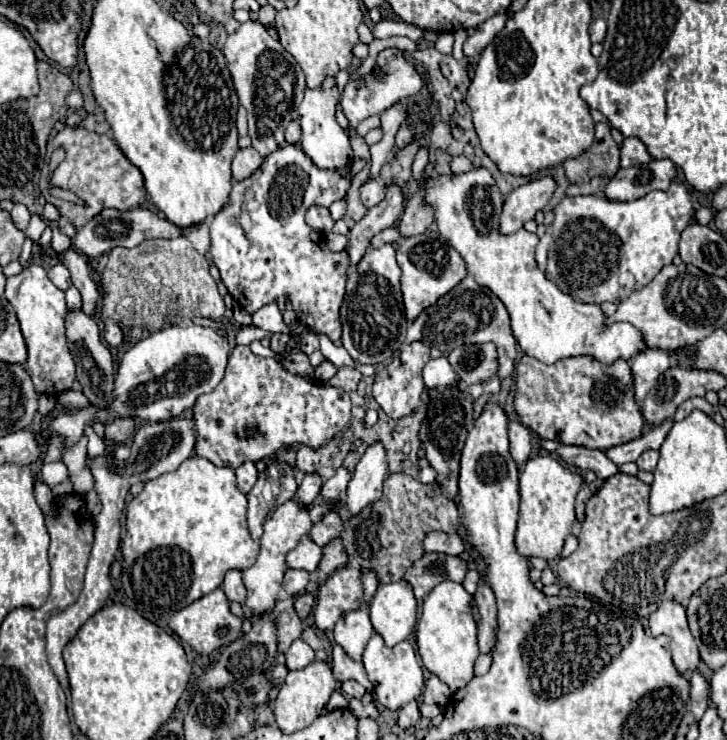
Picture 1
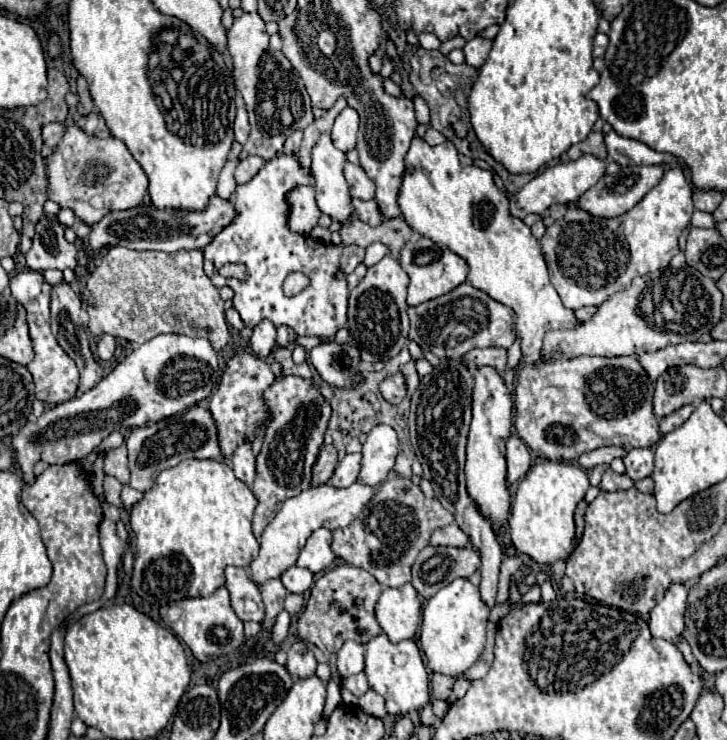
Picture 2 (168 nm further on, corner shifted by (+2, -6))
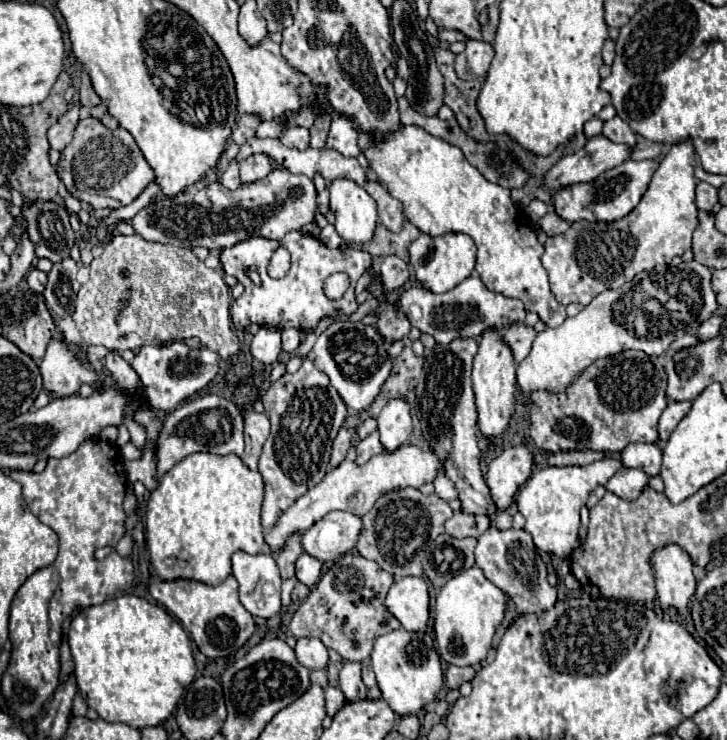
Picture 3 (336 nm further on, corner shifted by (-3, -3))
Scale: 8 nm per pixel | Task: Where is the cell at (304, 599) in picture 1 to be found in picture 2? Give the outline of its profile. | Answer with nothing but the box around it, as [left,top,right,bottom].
[285,593,303,615]

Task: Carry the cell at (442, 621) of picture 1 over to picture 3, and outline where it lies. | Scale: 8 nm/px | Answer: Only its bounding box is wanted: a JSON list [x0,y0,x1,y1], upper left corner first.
[434,566,506,666]

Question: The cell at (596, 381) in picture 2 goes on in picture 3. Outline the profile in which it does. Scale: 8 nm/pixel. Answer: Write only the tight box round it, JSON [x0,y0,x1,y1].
[528,350,668,454]

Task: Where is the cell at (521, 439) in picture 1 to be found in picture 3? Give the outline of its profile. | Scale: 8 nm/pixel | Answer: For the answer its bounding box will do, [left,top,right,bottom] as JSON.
[486,444,532,510]

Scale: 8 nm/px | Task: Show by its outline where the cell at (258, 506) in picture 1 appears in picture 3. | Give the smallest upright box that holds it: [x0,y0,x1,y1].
[258,358,346,530]

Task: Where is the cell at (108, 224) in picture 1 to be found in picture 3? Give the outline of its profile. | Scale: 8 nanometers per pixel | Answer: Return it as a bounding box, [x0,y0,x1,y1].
[130,168,316,250]

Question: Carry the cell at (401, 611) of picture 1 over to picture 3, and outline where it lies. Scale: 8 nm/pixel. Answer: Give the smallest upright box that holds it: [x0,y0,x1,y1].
[386,578,428,632]

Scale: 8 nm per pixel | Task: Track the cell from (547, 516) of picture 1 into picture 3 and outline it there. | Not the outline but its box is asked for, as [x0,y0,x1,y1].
[516,458,622,558]

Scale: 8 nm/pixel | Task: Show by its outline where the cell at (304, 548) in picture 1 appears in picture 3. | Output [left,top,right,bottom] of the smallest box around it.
[302,512,362,562]

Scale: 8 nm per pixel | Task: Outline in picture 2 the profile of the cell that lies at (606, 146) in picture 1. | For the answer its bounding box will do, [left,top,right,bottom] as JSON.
[567,133,607,159]

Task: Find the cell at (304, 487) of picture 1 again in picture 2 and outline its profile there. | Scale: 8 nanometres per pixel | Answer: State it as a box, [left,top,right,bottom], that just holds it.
[313,445,337,485]

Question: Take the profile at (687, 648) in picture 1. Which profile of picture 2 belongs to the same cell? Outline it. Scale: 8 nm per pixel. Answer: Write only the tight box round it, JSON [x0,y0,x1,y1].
[649,583,687,643]

